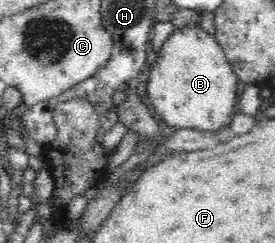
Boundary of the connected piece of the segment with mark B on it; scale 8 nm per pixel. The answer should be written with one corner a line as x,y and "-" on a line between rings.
199,25
182,26
176,29
164,42
161,51
156,56
156,62
150,66
147,81
147,93
152,108
170,128
193,128
200,132
218,132
226,128
234,118
238,102
239,78
228,63
225,52
215,39
215,35
206,32

